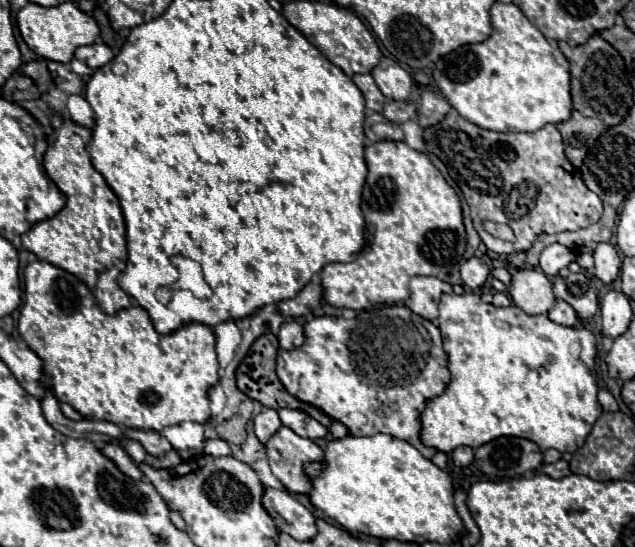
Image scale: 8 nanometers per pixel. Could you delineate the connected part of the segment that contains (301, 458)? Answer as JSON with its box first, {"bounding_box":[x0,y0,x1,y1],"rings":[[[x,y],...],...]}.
{"bounding_box":[265,426,323,496],"rings":[[[285,426],[271,436],[265,448],[273,474],[287,486],[289,492],[307,496],[313,482],[303,466],[311,462],[323,464],[323,450],[313,440],[301,438]]]}

